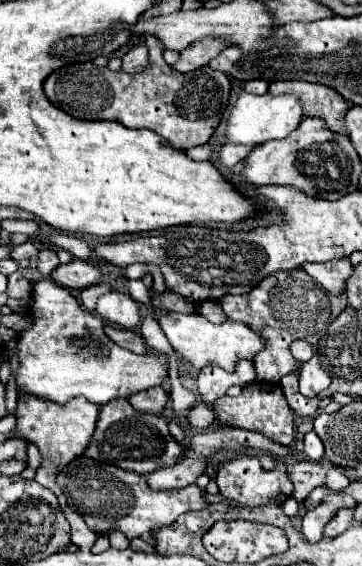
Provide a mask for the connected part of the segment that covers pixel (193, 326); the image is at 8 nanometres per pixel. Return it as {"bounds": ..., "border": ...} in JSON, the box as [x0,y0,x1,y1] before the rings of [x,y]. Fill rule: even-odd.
{"bounds":[158,312,262,372],"border":[[[166,312],[158,318],[160,328],[164,330],[170,346],[186,360],[190,362],[196,370],[214,364],[220,366],[228,372],[234,370],[234,360],[238,358],[254,358],[254,354],[258,350],[262,350],[262,338],[258,334],[254,334],[246,324],[240,322],[222,322],[222,324],[212,324],[210,320],[206,320],[200,314],[174,314],[174,312]]]}

